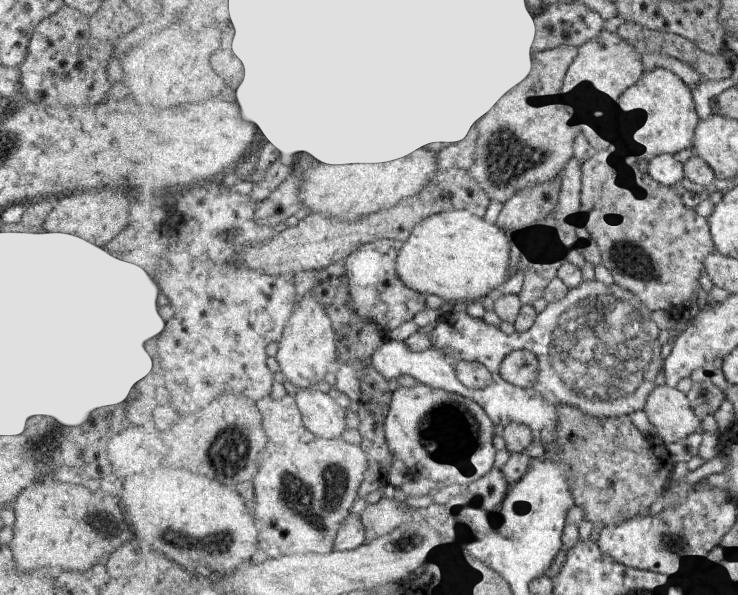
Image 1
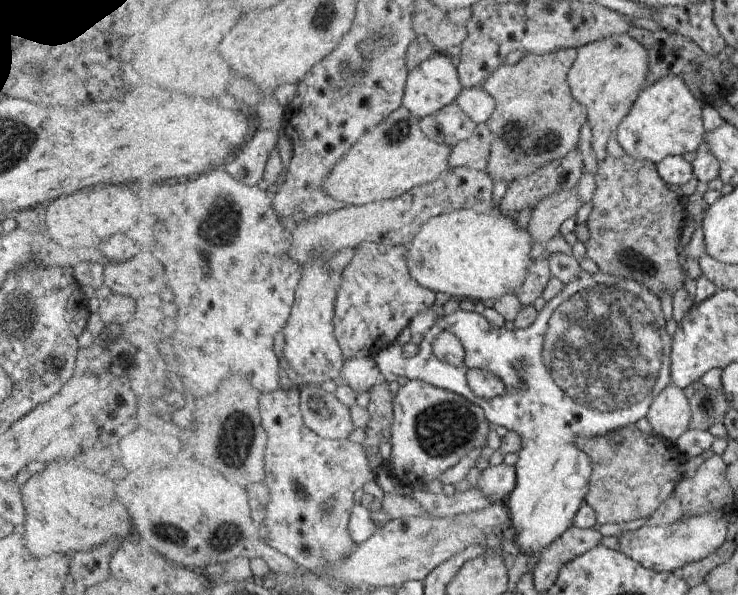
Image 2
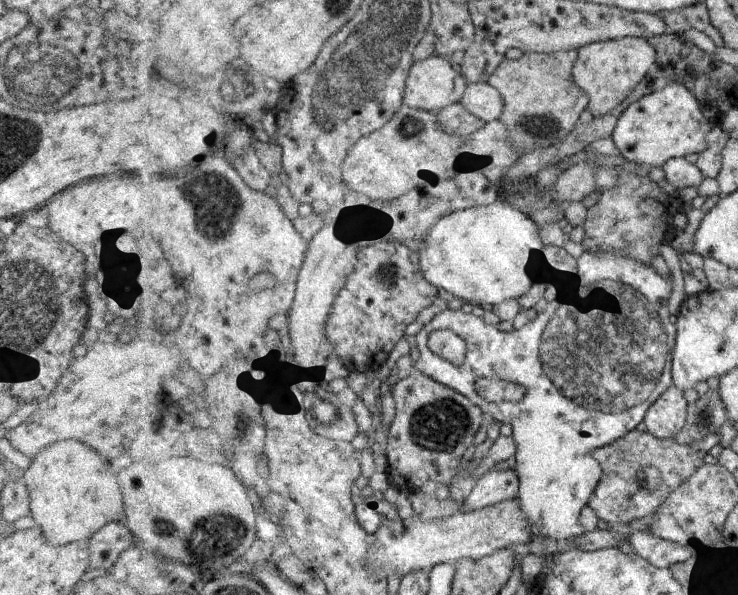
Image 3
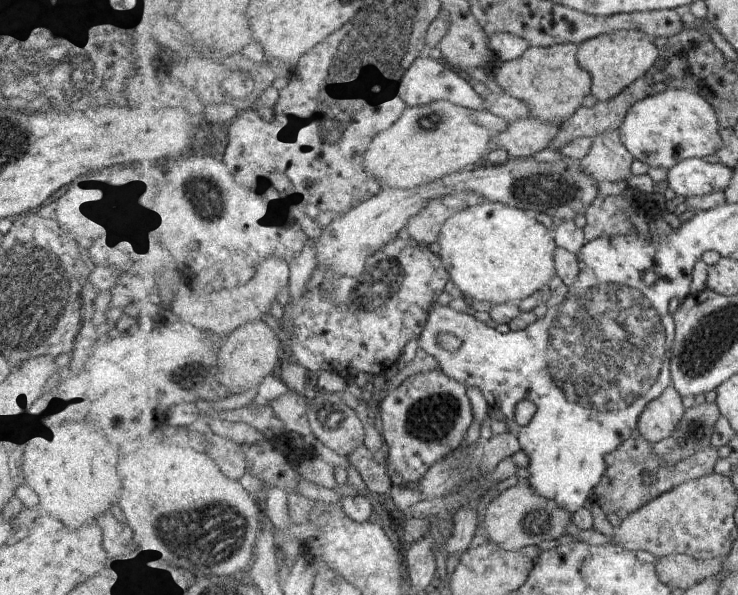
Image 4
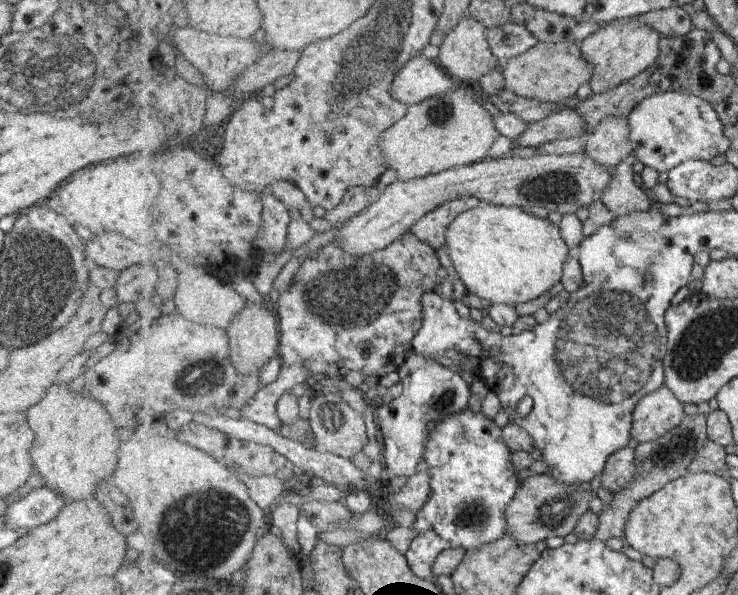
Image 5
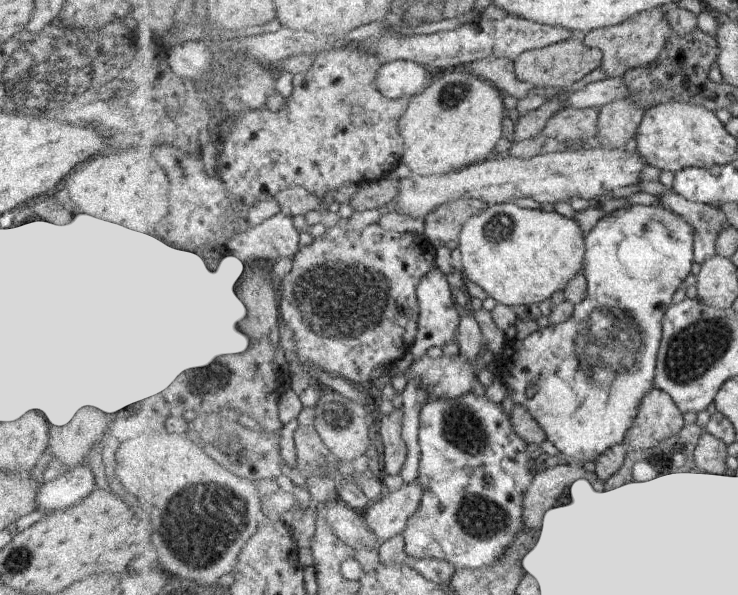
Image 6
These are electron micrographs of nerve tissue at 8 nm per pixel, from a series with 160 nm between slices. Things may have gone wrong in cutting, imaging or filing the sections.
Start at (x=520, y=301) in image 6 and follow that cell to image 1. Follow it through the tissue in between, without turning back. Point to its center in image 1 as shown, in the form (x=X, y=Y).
(x=457, y=255)

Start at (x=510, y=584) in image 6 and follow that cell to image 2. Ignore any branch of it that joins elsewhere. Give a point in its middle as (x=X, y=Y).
(x=482, y=581)

